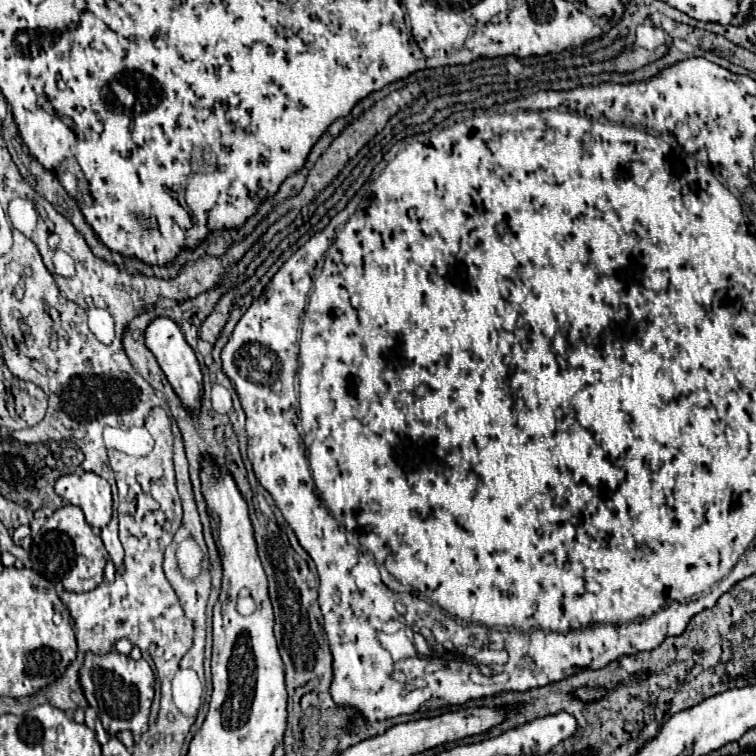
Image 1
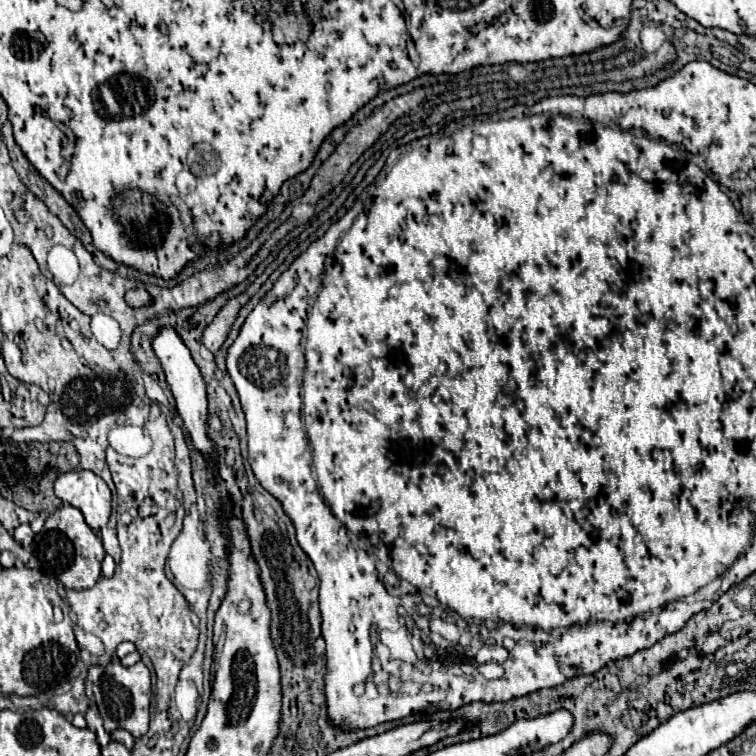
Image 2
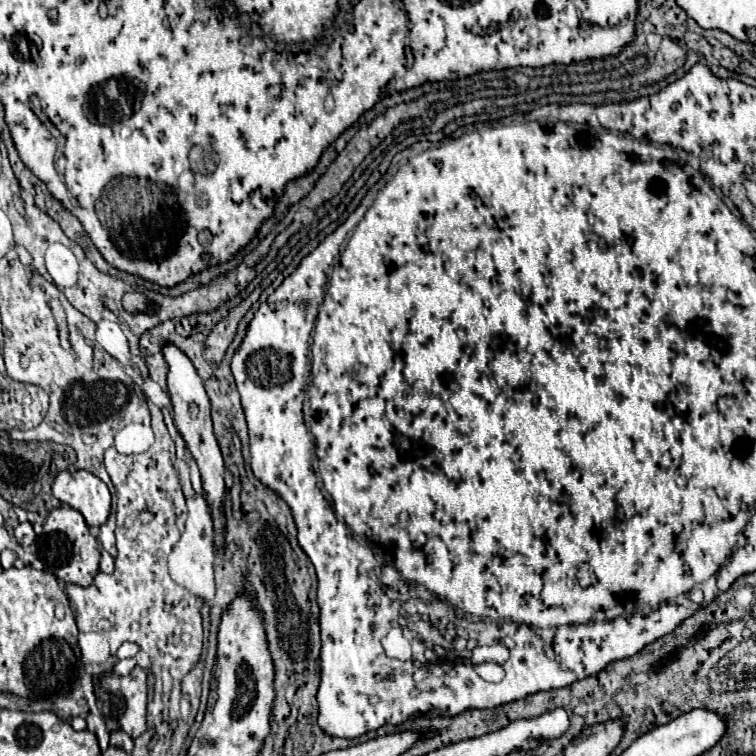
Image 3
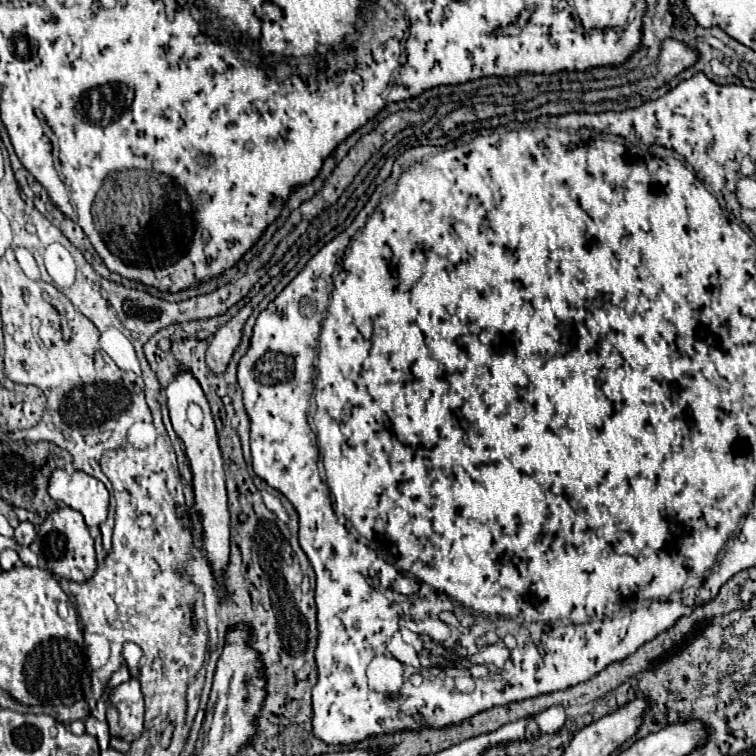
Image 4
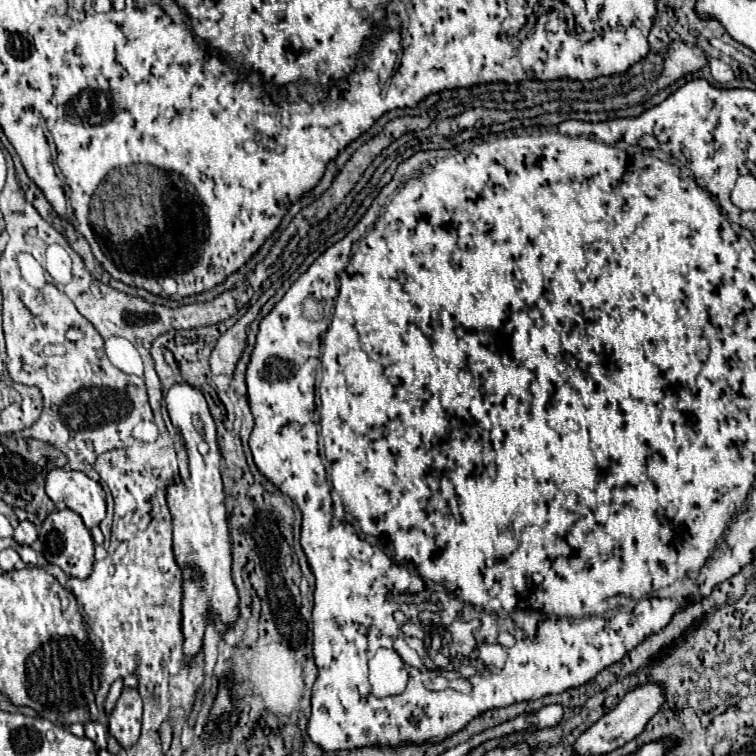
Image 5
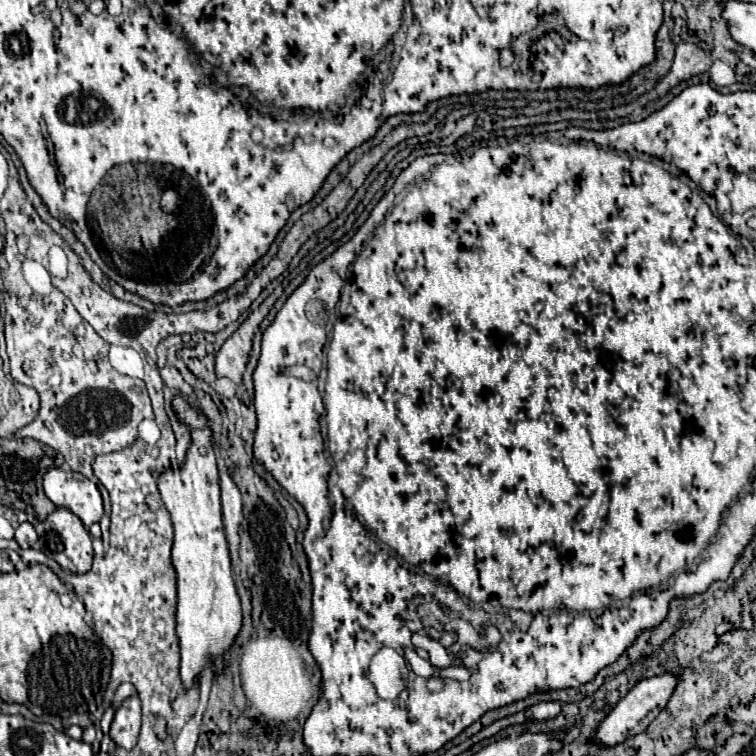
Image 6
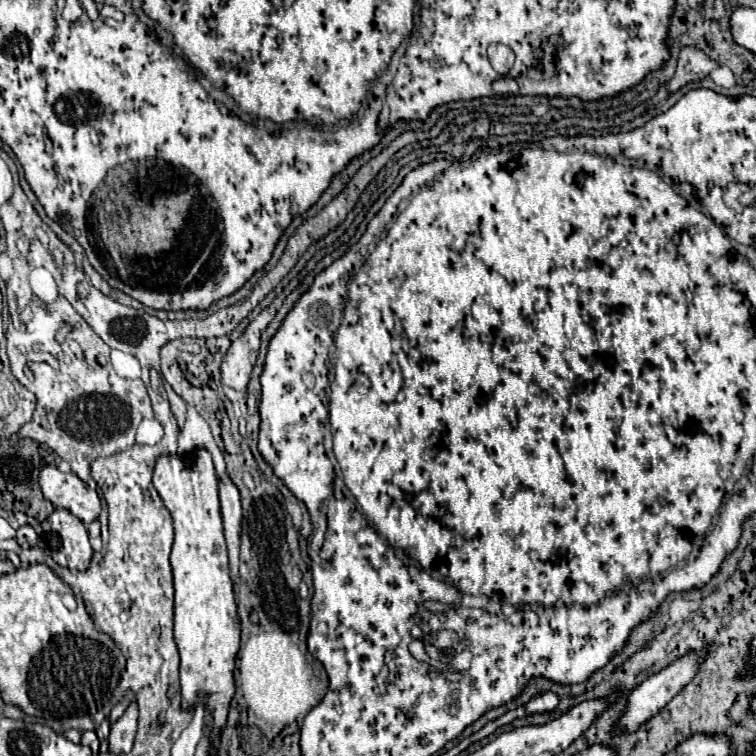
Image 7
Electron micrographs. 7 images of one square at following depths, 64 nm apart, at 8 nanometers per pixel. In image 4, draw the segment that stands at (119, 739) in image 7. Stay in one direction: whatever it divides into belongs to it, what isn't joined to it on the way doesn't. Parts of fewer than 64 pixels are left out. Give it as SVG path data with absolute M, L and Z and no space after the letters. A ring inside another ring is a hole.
M130 678L114 688L106 698L106 720L112 736L134 742L144 728L144 696L140 680Z

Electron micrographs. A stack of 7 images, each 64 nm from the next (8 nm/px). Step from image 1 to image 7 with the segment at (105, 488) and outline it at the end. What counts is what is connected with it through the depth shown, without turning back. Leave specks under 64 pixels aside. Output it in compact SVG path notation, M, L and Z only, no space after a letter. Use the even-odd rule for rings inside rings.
M46 466L40 472L40 488L46 500L50 500L56 508L70 510L86 526L96 520L102 510L96 490L90 492L90 488L76 474L64 474L56 466Z

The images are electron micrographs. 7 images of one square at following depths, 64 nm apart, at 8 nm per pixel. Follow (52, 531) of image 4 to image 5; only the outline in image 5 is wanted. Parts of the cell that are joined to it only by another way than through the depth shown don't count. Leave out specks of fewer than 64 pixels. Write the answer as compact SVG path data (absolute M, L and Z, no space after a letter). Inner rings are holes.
M62 508L62 510L54 510L52 514L48 514L48 518L42 522L40 540L44 544L44 558L50 564L60 566L64 574L72 578L90 576L94 568L94 540L90 536L90 530L84 526L82 518L76 512L72 512L70 508Z

